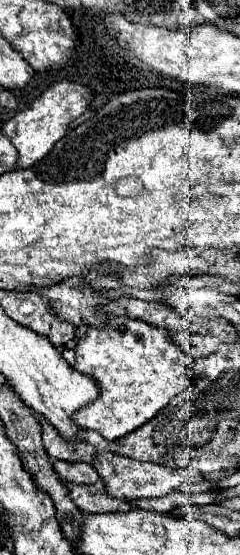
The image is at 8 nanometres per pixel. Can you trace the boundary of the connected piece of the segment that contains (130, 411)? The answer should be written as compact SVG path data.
M116 317L108 329L96 329L90 327L88 333L78 341L76 349L76 365L80 373L86 373L94 377L100 383L100 397L98 401L90 403L88 407L80 409L74 417L74 421L84 429L98 431L104 439L120 439L122 435L142 427L146 421L150 421L160 409L168 405L172 397L188 389L190 367L184 361L184 351L180 345L172 343L172 337L166 329L154 329L154 325L144 325L144 321L132 321L130 317Z

